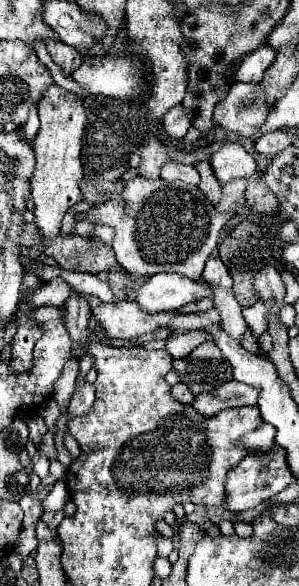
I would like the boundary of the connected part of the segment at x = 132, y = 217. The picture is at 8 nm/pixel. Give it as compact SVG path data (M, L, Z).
M137 176L125 184L121 200L125 200L125 204L113 204L113 200L109 200L99 208L91 208L89 214L101 224L115 228L113 250L117 262L129 274L143 278L157 272L177 272L187 278L201 276L207 258L219 244L217 234L233 212L245 204L241 198L231 212L217 212L215 206L201 196L197 186L165 182L161 178L145 180L143 176Z

